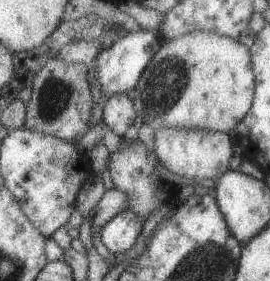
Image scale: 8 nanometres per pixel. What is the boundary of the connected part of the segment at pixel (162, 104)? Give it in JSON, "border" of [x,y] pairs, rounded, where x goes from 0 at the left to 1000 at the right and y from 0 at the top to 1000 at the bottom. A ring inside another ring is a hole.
{"border":[[[730,110],[596,149],[493,310],[489,370],[507,420],[574,473],[596,452],[744,459],[841,473],[915,406],[941,338],[941,263],[926,185],[885,153],[793,117]]]}

